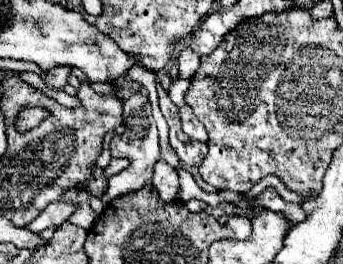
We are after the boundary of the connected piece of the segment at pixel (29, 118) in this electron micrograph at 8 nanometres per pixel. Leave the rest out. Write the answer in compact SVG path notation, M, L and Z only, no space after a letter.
M33 107L33 109L23 109L23 111L21 111L21 119L17 119L17 125L19 125L21 131L27 131L29 127L39 125L45 117L47 117L47 111L45 111L45 109L37 109L37 107Z

